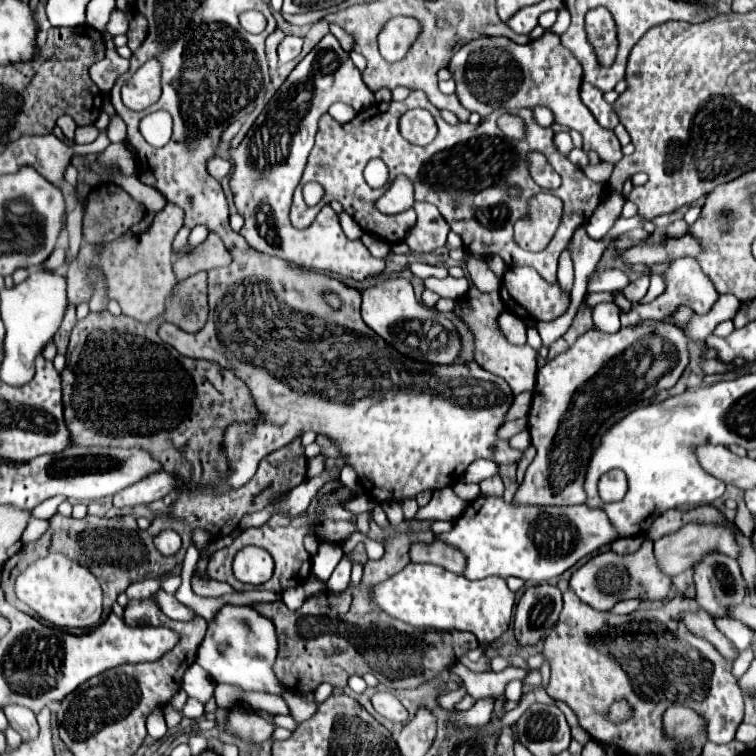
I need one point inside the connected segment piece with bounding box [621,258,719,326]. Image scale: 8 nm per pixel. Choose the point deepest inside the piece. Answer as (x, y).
(687, 286)

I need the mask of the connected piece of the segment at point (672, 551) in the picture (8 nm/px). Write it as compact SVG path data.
M689 522L683 528L679 528L679 532L659 538L655 542L655 556L661 560L663 570L667 570L667 574L671 574L671 576L677 576L679 572L695 568L707 554L713 554L713 552L739 560L741 548L739 548L739 542L737 542L737 536L735 536L737 532L739 532L739 528L727 528L727 522L725 524L695 524L695 522Z

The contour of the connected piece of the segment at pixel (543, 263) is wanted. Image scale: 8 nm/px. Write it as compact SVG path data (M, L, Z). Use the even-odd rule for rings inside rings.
M413 90L403 102L377 102L373 104L371 108L367 110L361 110L351 122L347 124L339 124L335 122L329 114L321 116L319 120L319 132L317 132L317 138L315 138L315 148L313 152L309 154L309 162L307 162L307 168L303 172L303 178L299 182L299 186L295 188L295 196L293 196L293 204L291 204L291 222L295 228L307 228L317 212L329 204L331 200L337 200L341 202L343 210L367 232L367 234L373 234L373 236L381 236L383 240L387 240L389 244L395 244L395 242L401 242L405 232L415 226L415 210L405 210L401 214L393 214L393 216L387 216L387 214L381 214L377 208L375 208L375 200L383 196L383 192L389 188L389 184L393 182L393 178L397 174L405 174L409 176L413 182L415 182L415 200L417 202L429 202L429 204L435 204L441 212L441 216L447 220L451 232L459 234L463 238L463 244L465 248L471 252L471 254L479 254L479 256L501 256L505 260L507 266L531 266L535 268L547 282L555 282L557 280L557 260L559 260L559 254L567 248L573 232L587 222L587 218L591 218L591 214L595 212L595 208L601 204L601 200L607 196L607 182L593 182L589 180L587 176L581 176L581 168L575 166L573 162L567 160L567 156L563 156L557 146L553 144L553 130L551 128L541 128L533 122L531 118L531 110L529 108L523 108L523 110L515 110L511 112L515 116L519 116L523 122L525 122L525 138L523 140L511 140L507 138L499 126L497 126L497 118L501 116L501 112L493 112L491 116L483 118L477 126L471 126L469 122L467 124L457 124L457 126L449 126L443 118L441 118L441 112L427 100L425 92L423 90ZM411 108L425 108L433 114L437 126L439 126L439 134L437 138L429 144L429 146L415 146L415 144L409 144L403 140L403 136L399 134L399 118L403 112L411 110ZM531 152L541 152L547 162L553 166L553 170L563 178L563 184L553 190L553 194L557 198L563 200L563 218L561 218L561 224L559 224L559 234L553 236L553 240L549 242L549 246L541 252L527 252L523 248L519 248L519 244L515 244L515 238L513 238L513 224L519 220L519 216L525 212L525 206L527 206L527 200L531 196L535 196L537 192L541 192L541 188L535 184L535 180L531 178L531 172L529 172L529 162L527 162L527 156ZM371 158L381 158L387 168L389 168L389 184L379 188L379 190L373 190L365 178L363 178L363 168L365 164L371 160ZM307 182L319 182L325 190L325 196L321 198L319 204L315 206L307 206L305 200L303 200L303 186ZM511 186L517 186L519 188L519 194L517 196L511 196L509 194L509 188ZM453 202L461 202L461 208L453 208Z

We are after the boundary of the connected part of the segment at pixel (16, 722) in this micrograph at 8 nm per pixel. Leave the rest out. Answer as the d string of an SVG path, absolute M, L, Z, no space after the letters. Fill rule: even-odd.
M7 704L7 708L3 708L3 712L9 720L9 726L15 728L23 740L33 740L37 736L39 726L37 726L35 714L29 708L23 708L17 704Z

